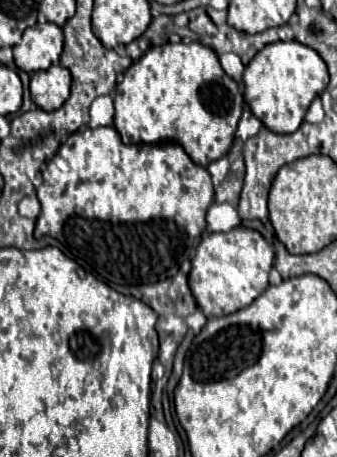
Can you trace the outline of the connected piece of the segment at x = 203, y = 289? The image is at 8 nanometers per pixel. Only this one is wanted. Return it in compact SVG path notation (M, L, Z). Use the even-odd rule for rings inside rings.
M238 226L230 232L214 232L202 238L192 258L192 270L188 274L190 290L208 316L226 316L240 308L246 308L256 300L268 286L268 274L274 264L274 250L264 240L264 236L252 228Z

